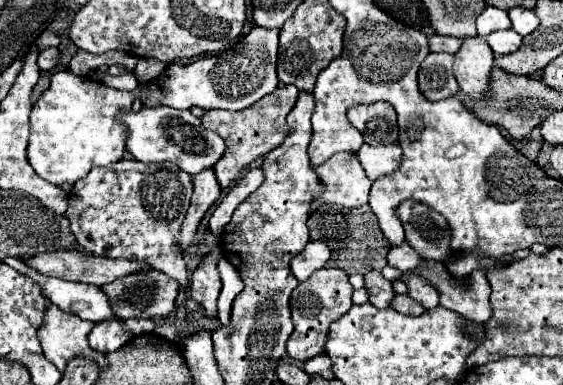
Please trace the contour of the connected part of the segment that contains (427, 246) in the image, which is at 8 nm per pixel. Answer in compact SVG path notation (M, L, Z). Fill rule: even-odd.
M402 202L396 216L404 224L406 242L426 260L444 260L450 254L446 218L420 202Z

